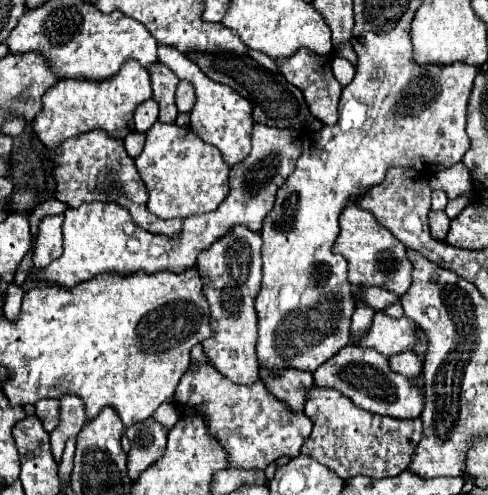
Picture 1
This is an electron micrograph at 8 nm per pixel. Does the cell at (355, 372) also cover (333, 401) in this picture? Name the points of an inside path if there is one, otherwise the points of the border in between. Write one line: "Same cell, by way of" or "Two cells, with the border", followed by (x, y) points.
Two cells, with the border (314, 385), (319, 388), (337, 390), (343, 396), (350, 398), (355, 406), (373, 414), (382, 414), (401, 420), (420, 417)

